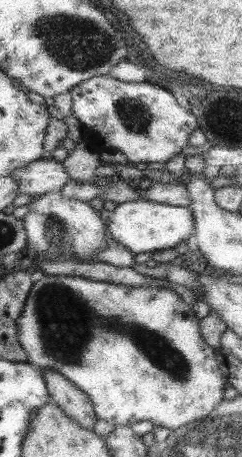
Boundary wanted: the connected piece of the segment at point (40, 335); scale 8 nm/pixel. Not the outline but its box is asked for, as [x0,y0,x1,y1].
[17,275,226,431]

